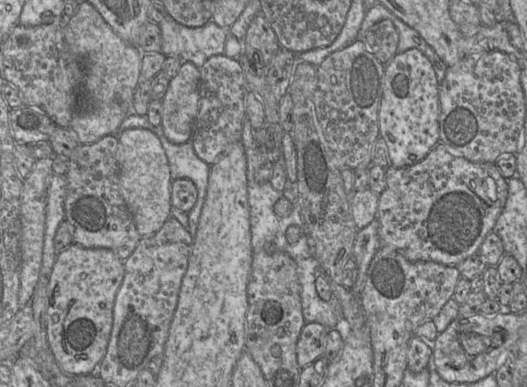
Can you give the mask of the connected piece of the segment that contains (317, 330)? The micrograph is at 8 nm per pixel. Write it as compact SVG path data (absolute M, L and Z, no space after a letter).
M317 322L306 323L299 335L296 347L300 369L324 355L329 329Z

